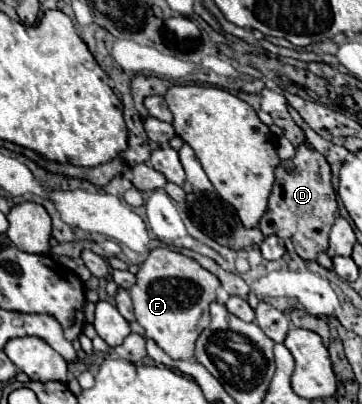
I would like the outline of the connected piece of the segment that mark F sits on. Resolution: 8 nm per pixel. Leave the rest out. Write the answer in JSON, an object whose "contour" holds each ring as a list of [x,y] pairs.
{"contour":[[[157,247],[139,267],[137,283],[129,295],[133,299],[135,317],[145,329],[145,337],[153,339],[171,359],[191,359],[197,337],[211,321],[209,305],[215,301],[219,285],[219,279],[197,261],[167,247]]]}

